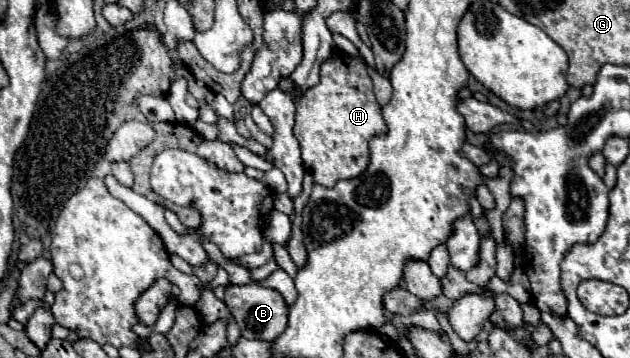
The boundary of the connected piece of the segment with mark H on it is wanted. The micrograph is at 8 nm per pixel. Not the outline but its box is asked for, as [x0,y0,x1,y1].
[294,51,386,187]

